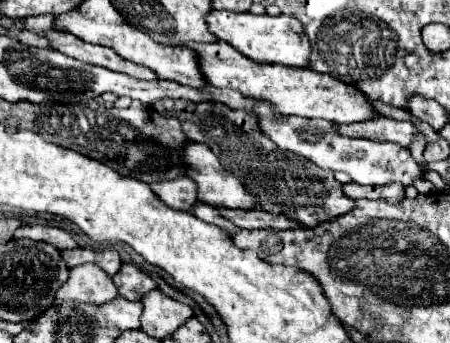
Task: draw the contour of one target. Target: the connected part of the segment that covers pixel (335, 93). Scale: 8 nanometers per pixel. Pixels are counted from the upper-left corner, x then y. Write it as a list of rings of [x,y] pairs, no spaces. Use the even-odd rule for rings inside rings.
[[[226,42],[216,44],[188,44],[188,48],[196,50],[200,56],[200,66],[206,82],[216,88],[234,88],[240,90],[244,96],[256,100],[268,100],[274,104],[278,114],[294,114],[304,118],[324,118],[338,124],[352,124],[364,122],[368,118],[380,118],[376,108],[372,106],[370,98],[356,90],[352,84],[334,78],[332,74],[322,74],[310,68],[292,68],[282,64],[260,64],[244,58],[236,48],[228,46]]]

